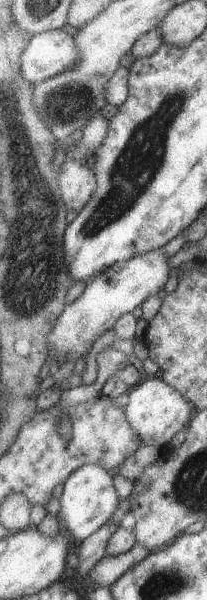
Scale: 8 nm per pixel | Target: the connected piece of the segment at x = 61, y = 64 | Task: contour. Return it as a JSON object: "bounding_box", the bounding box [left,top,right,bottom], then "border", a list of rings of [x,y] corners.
{"bounding_box":[20,28,79,85],"border":[[[63,28],[35,34],[20,57],[21,75],[34,85],[69,69],[79,57],[73,36]]]}

